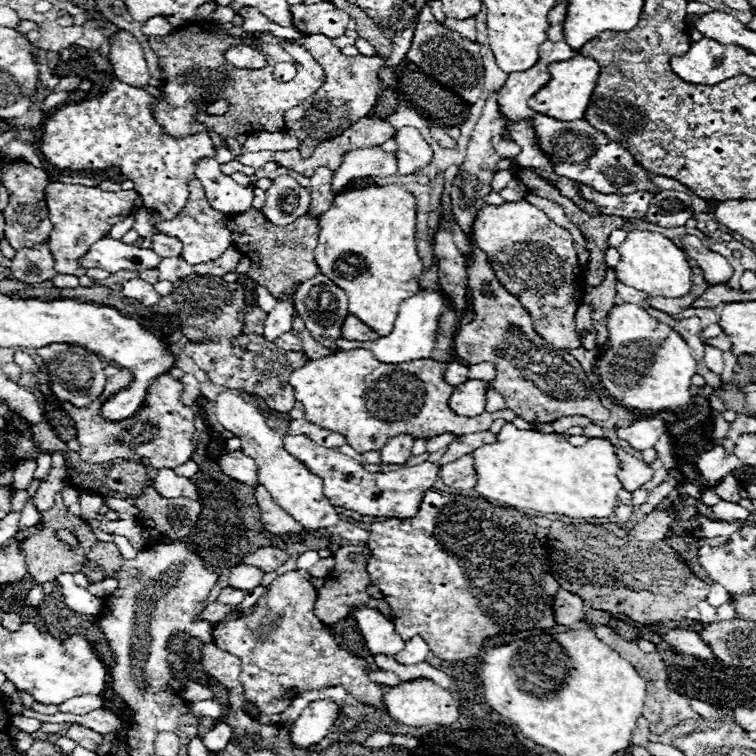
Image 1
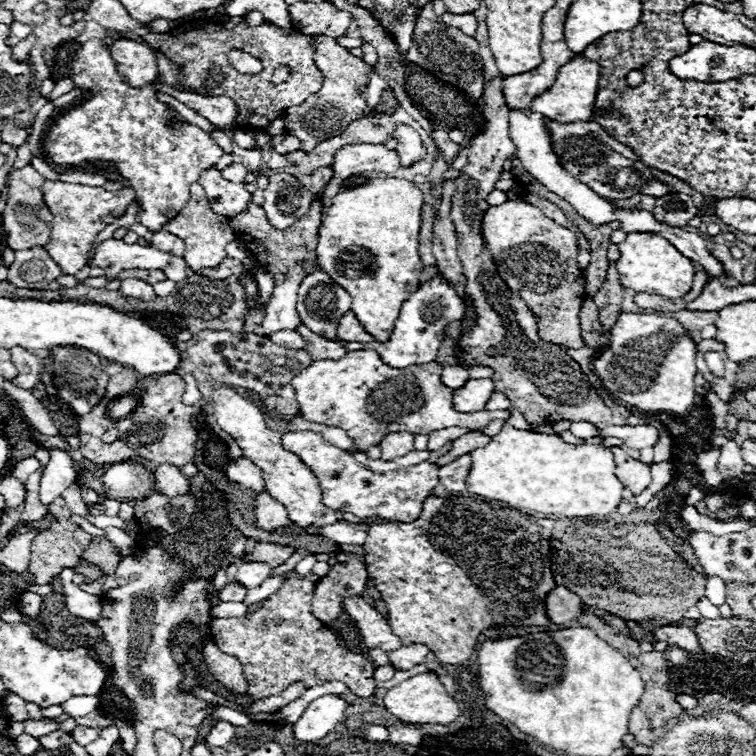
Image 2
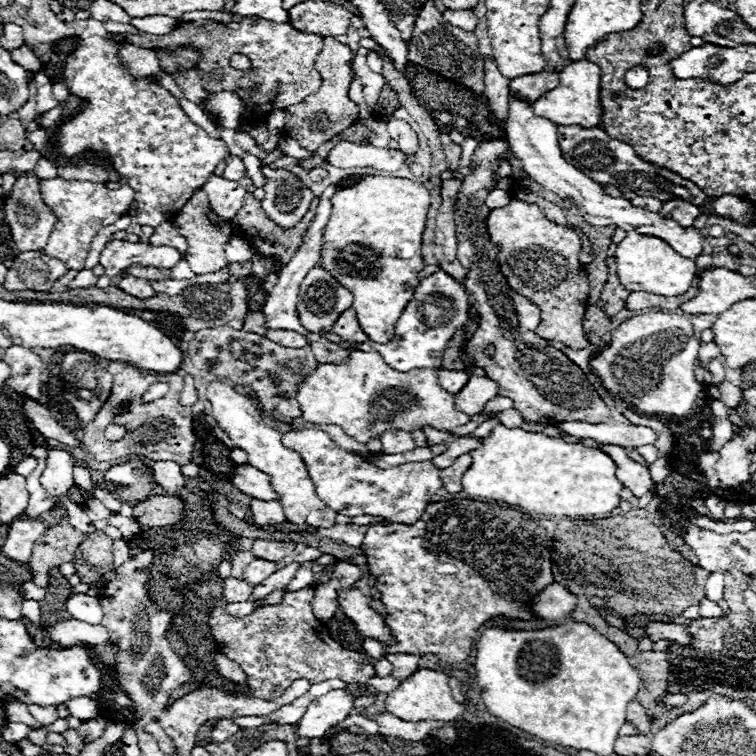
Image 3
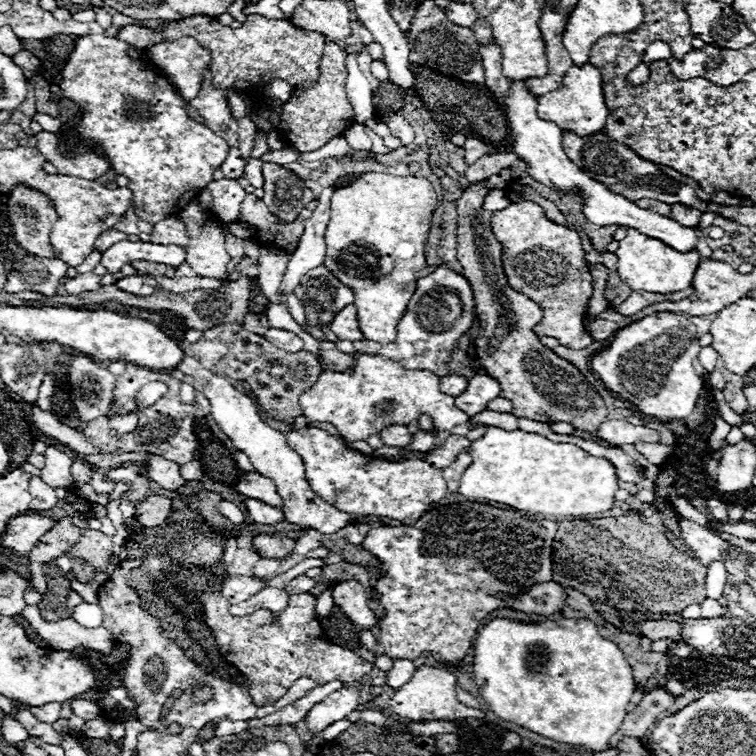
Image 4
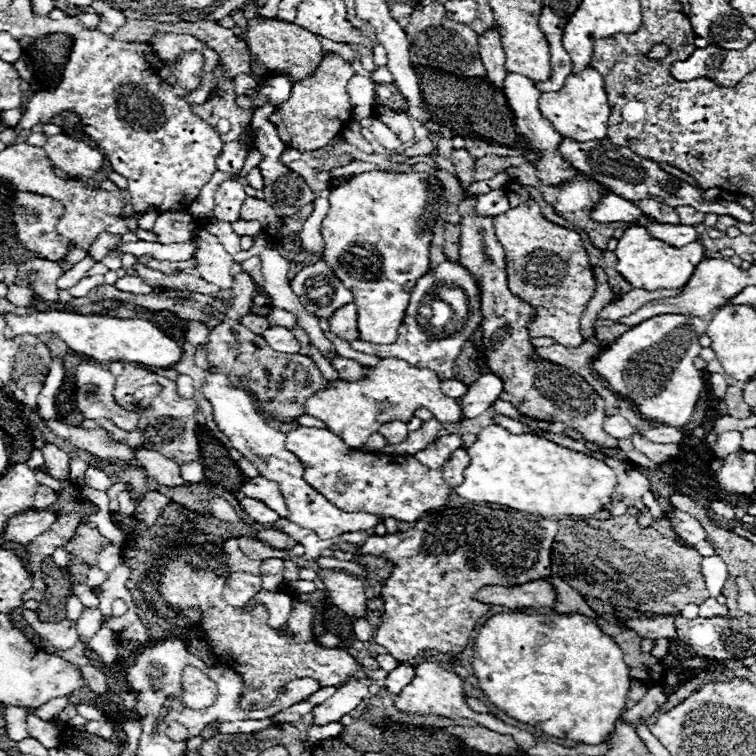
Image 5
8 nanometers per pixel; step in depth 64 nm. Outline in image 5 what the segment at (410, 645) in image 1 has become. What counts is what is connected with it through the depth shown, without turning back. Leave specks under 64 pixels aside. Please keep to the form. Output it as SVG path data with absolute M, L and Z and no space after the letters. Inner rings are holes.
M400 662L392 672L388 672L386 678L386 690L392 694L398 694L406 684L410 684L410 680L414 678L414 668L408 662Z

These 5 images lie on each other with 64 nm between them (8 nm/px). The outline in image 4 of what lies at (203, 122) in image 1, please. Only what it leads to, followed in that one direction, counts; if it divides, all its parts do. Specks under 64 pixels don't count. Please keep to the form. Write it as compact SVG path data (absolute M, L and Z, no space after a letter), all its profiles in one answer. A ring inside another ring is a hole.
M258 14L248 15L246 22L232 30L230 26L222 26L220 22L208 18L208 16L196 16L180 22L172 22L164 32L156 34L140 26L124 26L116 38L124 40L138 48L150 48L158 42L166 40L178 40L182 36L192 36L200 46L210 50L212 62L210 72L214 74L214 88L228 88L234 90L238 80L248 82L246 90L248 96L260 104L264 98L264 88L272 80L280 78L290 82L294 88L312 88L318 82L318 62L324 50L324 36L318 32L308 32L302 28L296 28L290 20L266 20Z

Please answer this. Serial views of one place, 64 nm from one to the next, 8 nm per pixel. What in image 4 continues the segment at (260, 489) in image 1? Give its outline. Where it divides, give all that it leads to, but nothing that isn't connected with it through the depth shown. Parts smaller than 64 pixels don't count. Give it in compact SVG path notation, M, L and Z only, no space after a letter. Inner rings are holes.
M246 500L246 508L250 518L256 524L276 524L284 520L284 514L280 508L272 508L270 504L264 504L262 500Z

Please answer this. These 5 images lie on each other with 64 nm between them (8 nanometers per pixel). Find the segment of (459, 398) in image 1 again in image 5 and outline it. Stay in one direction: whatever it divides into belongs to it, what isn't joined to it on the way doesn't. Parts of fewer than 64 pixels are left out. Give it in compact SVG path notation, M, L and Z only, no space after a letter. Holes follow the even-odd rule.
M484 374L474 384L468 386L468 392L458 400L466 418L476 418L484 414L492 402L502 394L502 382L496 374Z

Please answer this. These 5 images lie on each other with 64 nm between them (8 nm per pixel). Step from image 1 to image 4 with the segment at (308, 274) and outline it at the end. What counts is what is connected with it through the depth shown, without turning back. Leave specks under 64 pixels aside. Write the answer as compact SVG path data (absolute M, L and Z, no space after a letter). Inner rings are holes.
M246 194L240 210L240 222L246 222L256 228L252 234L252 240L256 240L256 244L290 256L296 250L298 240L304 232L304 222L312 216L314 208L316 200L312 200L312 204L308 204L308 208L304 208L304 212L294 222L286 224L276 220L276 216L272 216L272 212L264 206L260 198Z

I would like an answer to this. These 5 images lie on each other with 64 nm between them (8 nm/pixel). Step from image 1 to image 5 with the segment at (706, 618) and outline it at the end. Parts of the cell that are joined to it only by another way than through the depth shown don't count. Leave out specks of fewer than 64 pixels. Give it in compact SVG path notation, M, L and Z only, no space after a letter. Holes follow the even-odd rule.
M708 598L708 600L704 600L700 604L700 617L712 618L718 616L728 616L728 608L722 606L722 604L718 604L718 600Z

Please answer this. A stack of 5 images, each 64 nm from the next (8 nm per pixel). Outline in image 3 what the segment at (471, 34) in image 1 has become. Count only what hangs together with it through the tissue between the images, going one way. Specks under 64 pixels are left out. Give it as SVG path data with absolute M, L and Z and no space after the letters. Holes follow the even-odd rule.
M446 10L444 20L452 26L458 26L458 28L466 30L466 32L474 32L476 22L478 22L472 10Z

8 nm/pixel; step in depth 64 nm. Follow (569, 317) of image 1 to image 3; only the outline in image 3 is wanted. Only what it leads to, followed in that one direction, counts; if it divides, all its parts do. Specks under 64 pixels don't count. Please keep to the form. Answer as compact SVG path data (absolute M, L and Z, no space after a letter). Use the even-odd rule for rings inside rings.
M510 200L508 206L494 208L488 214L490 240L498 246L498 264L512 290L532 300L540 308L540 324L536 332L544 340L564 342L568 348L580 350L588 346L582 330L582 316L588 300L588 278L578 262L580 238L574 230L544 218L536 204Z

